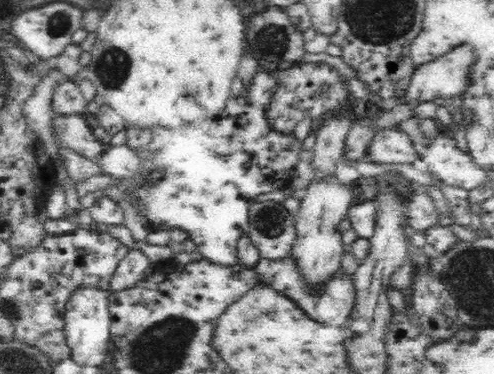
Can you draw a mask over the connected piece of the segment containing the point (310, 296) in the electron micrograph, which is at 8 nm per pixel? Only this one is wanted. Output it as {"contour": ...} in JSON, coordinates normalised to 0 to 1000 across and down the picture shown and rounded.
{"contour":[[[581,679],[561,695],[524,693],[510,714],[522,762],[551,770],[569,789],[589,799],[626,850],[662,861],[662,866],[694,872],[713,840],[721,810],[721,762],[715,733],[698,733],[692,714],[666,730],[656,751],[630,751],[609,725],[601,684]]]}

